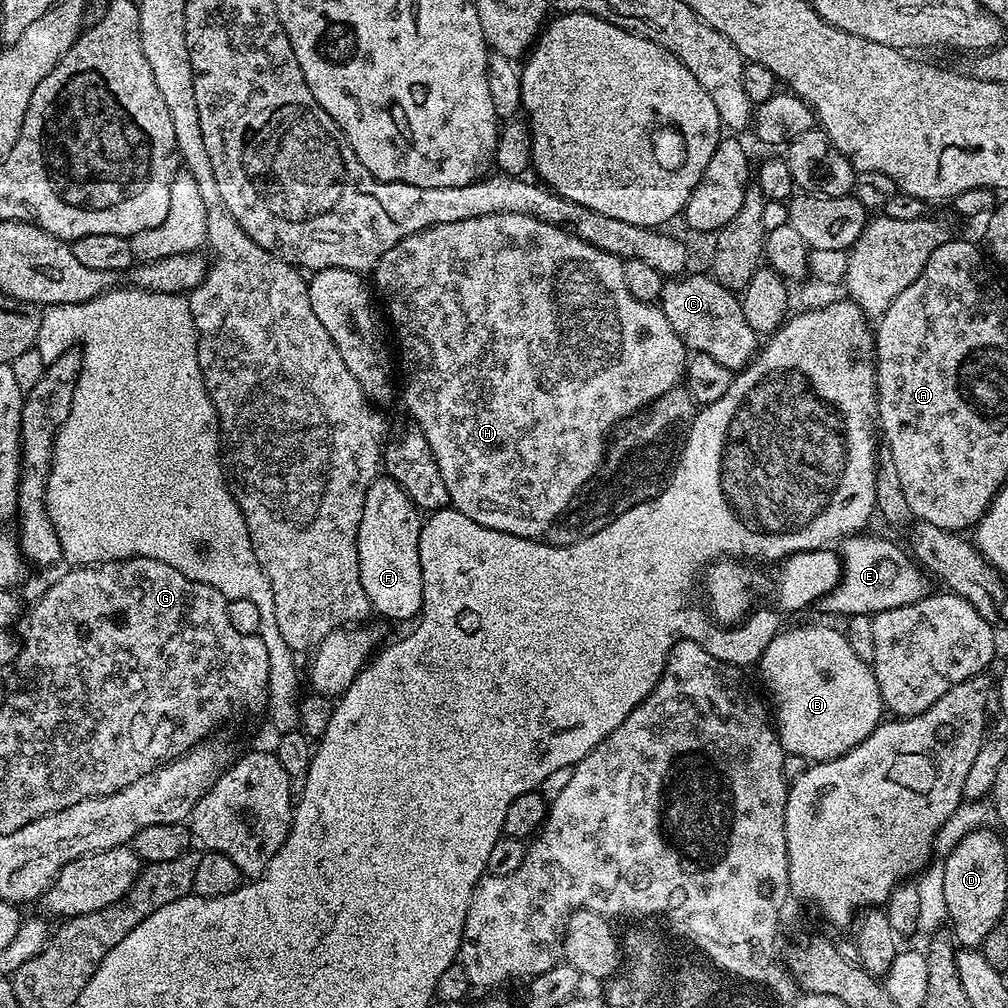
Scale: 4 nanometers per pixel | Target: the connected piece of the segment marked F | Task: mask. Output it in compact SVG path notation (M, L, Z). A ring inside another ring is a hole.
M387 474L377 475L373 480L370 490L366 490L366 502L362 510L362 518L358 526L358 562L360 563L360 577L362 590L366 590L366 598L373 609L376 608L382 615L390 620L408 620L419 617L420 607L424 599L422 590L422 566L420 565L420 551L418 538L422 523L421 509L410 500L402 490L397 480Z

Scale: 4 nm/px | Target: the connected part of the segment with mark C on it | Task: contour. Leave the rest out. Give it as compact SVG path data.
M684 274L667 281L660 295L658 307L664 311L674 334L692 352L710 354L732 373L737 373L755 359L760 340L744 318L741 297L721 286L711 275Z

